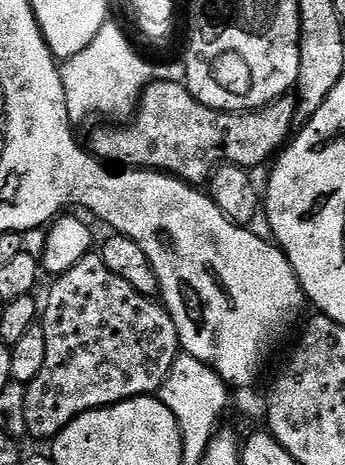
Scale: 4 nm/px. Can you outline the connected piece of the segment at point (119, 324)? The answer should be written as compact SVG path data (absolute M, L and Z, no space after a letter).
M90 253L85 259L78 261L78 265L74 265L74 269L70 269L64 275L57 276L53 283L56 284L49 289L48 300L42 303L42 326L46 333L46 362L42 364L42 373L38 373L38 377L34 377L34 381L26 384L27 391L25 393L25 429L27 434L31 437L33 435L36 439L45 439L45 441L55 439L62 429L66 429L66 425L70 425L70 421L74 421L82 413L96 411L100 407L112 407L115 403L136 399L140 395L155 396L166 381L176 356L182 351L178 329L174 325L172 314L163 302L138 293L138 289L134 289L134 285L130 285L130 281L118 277L111 271L99 254Z

